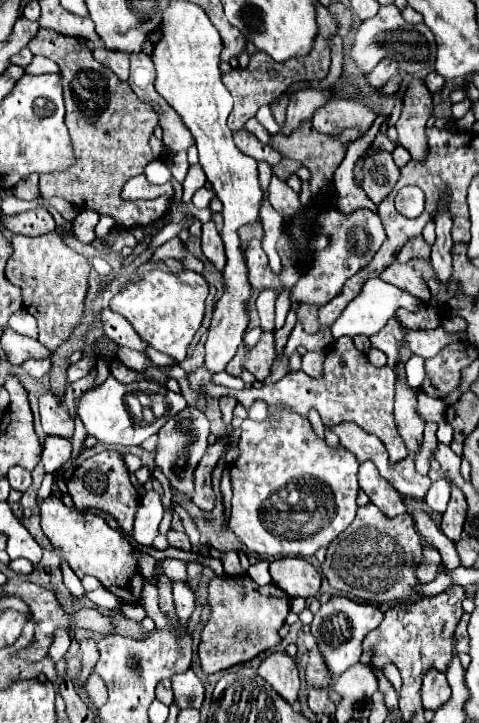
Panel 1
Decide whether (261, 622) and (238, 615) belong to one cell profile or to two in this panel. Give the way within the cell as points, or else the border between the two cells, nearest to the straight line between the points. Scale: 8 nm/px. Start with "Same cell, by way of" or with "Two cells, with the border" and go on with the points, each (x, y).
Same cell, by way of (250, 617)

